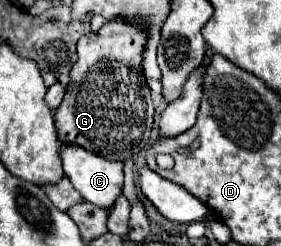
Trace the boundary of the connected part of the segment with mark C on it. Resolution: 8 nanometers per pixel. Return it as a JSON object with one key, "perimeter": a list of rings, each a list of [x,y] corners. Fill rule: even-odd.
{"perimeter":[[[66,142],[60,144],[60,158],[64,164],[64,174],[70,178],[70,182],[82,194],[84,200],[88,200],[100,208],[114,206],[114,200],[118,198],[118,194],[122,192],[122,186],[124,186],[124,174],[122,174],[120,162],[110,162],[102,156],[88,152],[86,148],[80,148],[78,144],[66,144]]]}

